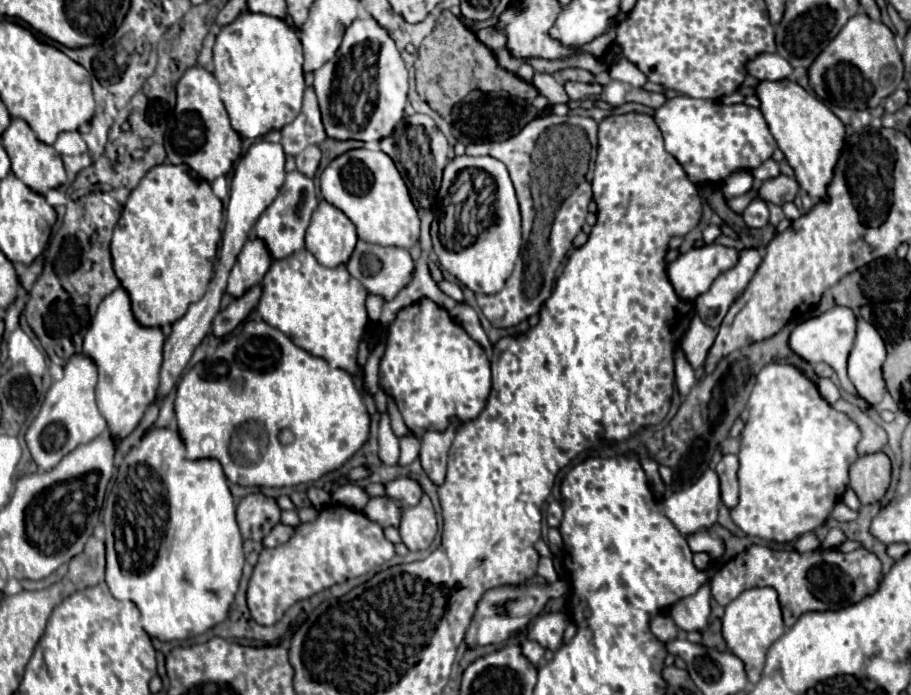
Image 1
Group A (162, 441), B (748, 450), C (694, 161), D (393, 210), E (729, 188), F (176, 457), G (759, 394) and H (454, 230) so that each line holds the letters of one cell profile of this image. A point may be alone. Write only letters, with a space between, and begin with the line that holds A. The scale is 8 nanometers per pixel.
A F
B G
C
D
E
H

